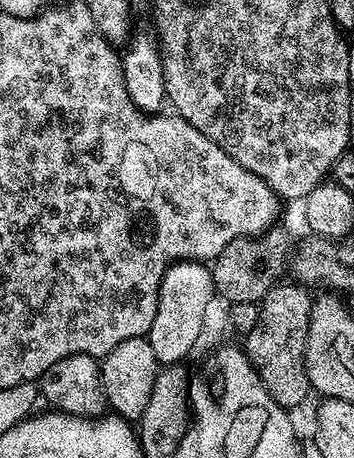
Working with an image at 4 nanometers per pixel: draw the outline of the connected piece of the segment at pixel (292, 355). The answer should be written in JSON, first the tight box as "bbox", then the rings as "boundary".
{"bbox":[245,284,312,408],"boundary":[[[276,284],[258,303],[259,319],[253,332],[245,336],[245,353],[253,364],[263,387],[284,408],[299,406],[309,395],[309,383],[303,357],[307,343],[307,329],[311,315],[312,295],[302,285],[283,286]]]}

